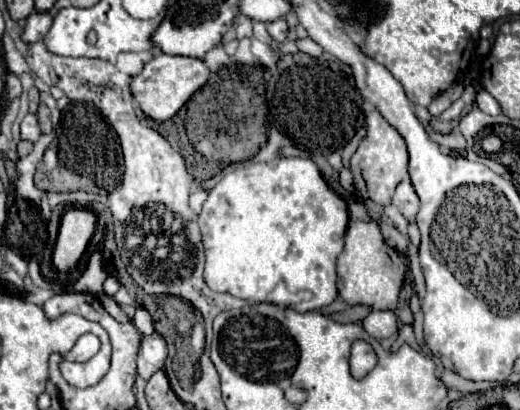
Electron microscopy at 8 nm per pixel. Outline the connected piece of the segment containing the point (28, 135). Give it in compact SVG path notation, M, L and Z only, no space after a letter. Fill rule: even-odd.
M27 114L21 122L21 140L29 140L29 142L37 142L41 136L39 124L37 124L37 116L35 114Z

